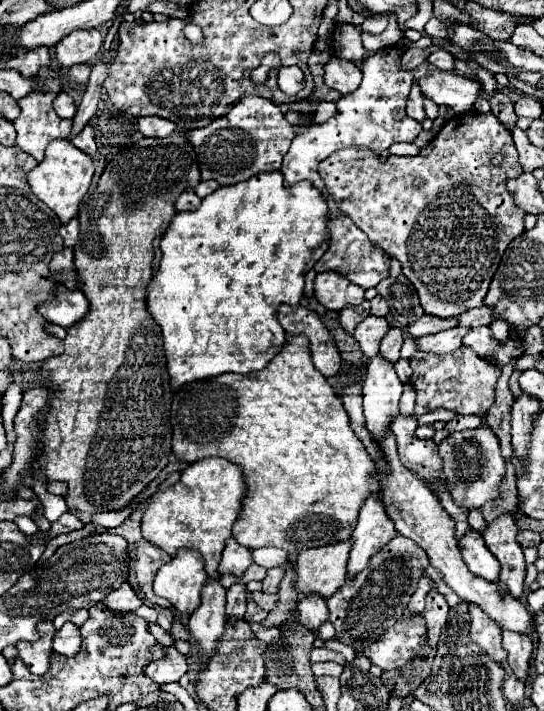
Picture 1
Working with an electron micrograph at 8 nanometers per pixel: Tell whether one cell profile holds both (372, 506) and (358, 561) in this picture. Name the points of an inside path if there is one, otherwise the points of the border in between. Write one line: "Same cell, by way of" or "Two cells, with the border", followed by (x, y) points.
Same cell, by way of (361, 534)

